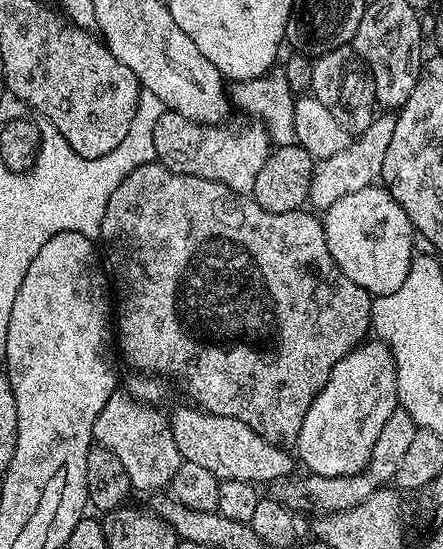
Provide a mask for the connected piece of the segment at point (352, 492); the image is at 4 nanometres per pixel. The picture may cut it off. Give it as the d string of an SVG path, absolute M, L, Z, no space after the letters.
M395 410L388 418L388 422L384 422L384 430L380 430L380 434L376 434L376 446L372 446L370 461L366 463L361 472L351 476L307 475L307 480L302 484L303 494L311 496L316 503L323 504L323 509L326 510L341 510L358 506L360 502L364 502L364 498L368 498L368 494L372 494L377 488L387 487L393 481L415 431L416 425L413 418L407 412Z

